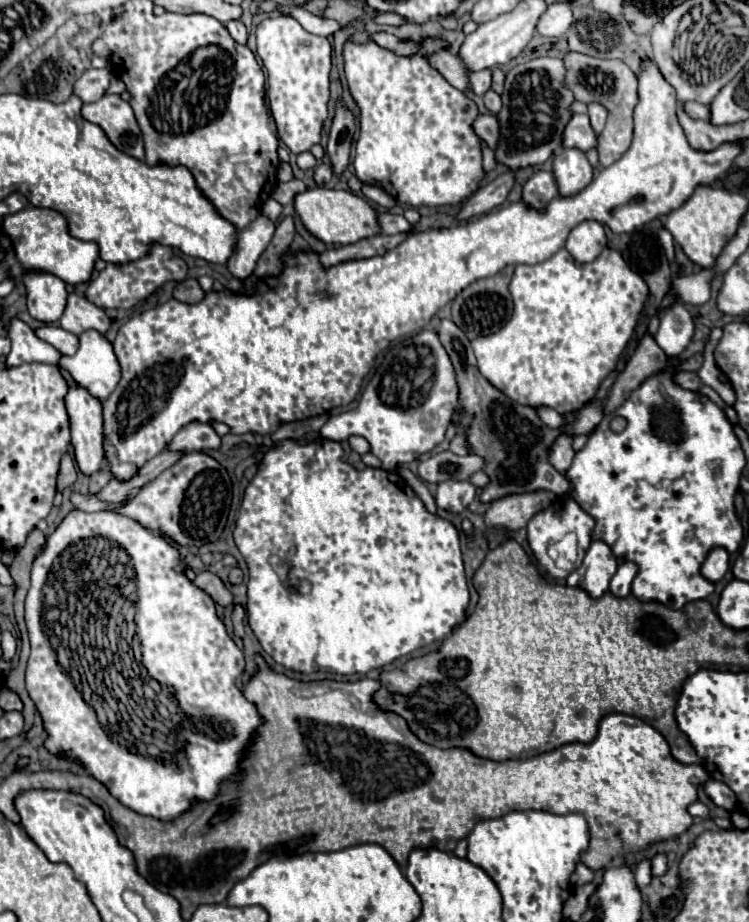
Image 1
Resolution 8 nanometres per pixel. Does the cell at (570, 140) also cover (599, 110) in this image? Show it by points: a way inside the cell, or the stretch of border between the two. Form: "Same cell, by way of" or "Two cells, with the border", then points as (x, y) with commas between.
Two cells, with the border (587, 114), (589, 115), (590, 123), (592, 124), (594, 131), (597, 134), (599, 134)

